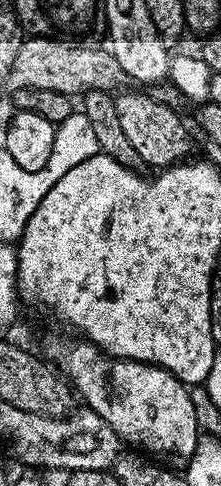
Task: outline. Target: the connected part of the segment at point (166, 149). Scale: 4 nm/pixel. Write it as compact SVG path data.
M122 90L114 96L116 114L120 117L120 126L128 142L132 142L136 154L140 154L143 165L151 164L154 170L173 168L187 159L190 152L190 132L186 124L177 115L175 109L154 100L153 95L142 92Z

